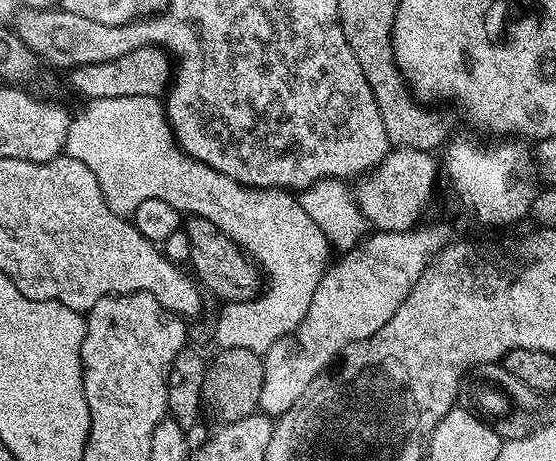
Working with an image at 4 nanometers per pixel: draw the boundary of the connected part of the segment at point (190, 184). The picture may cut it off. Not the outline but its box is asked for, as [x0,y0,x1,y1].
[63,95,329,355]

